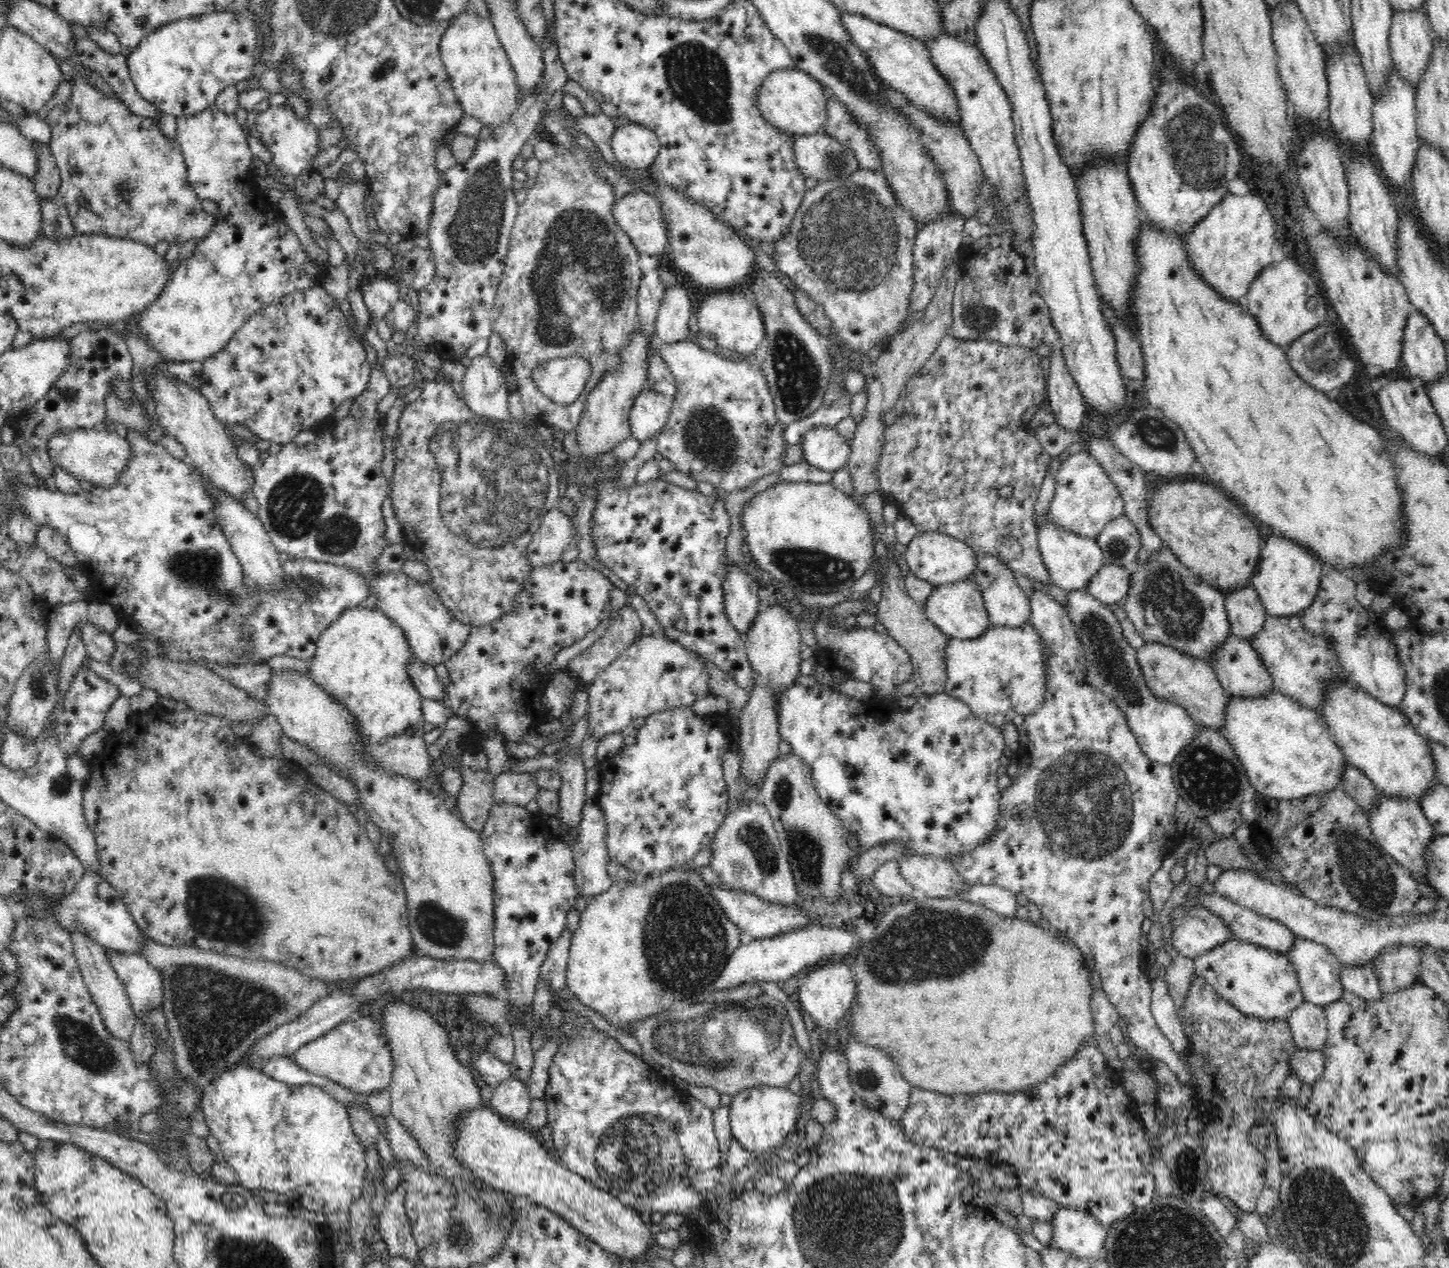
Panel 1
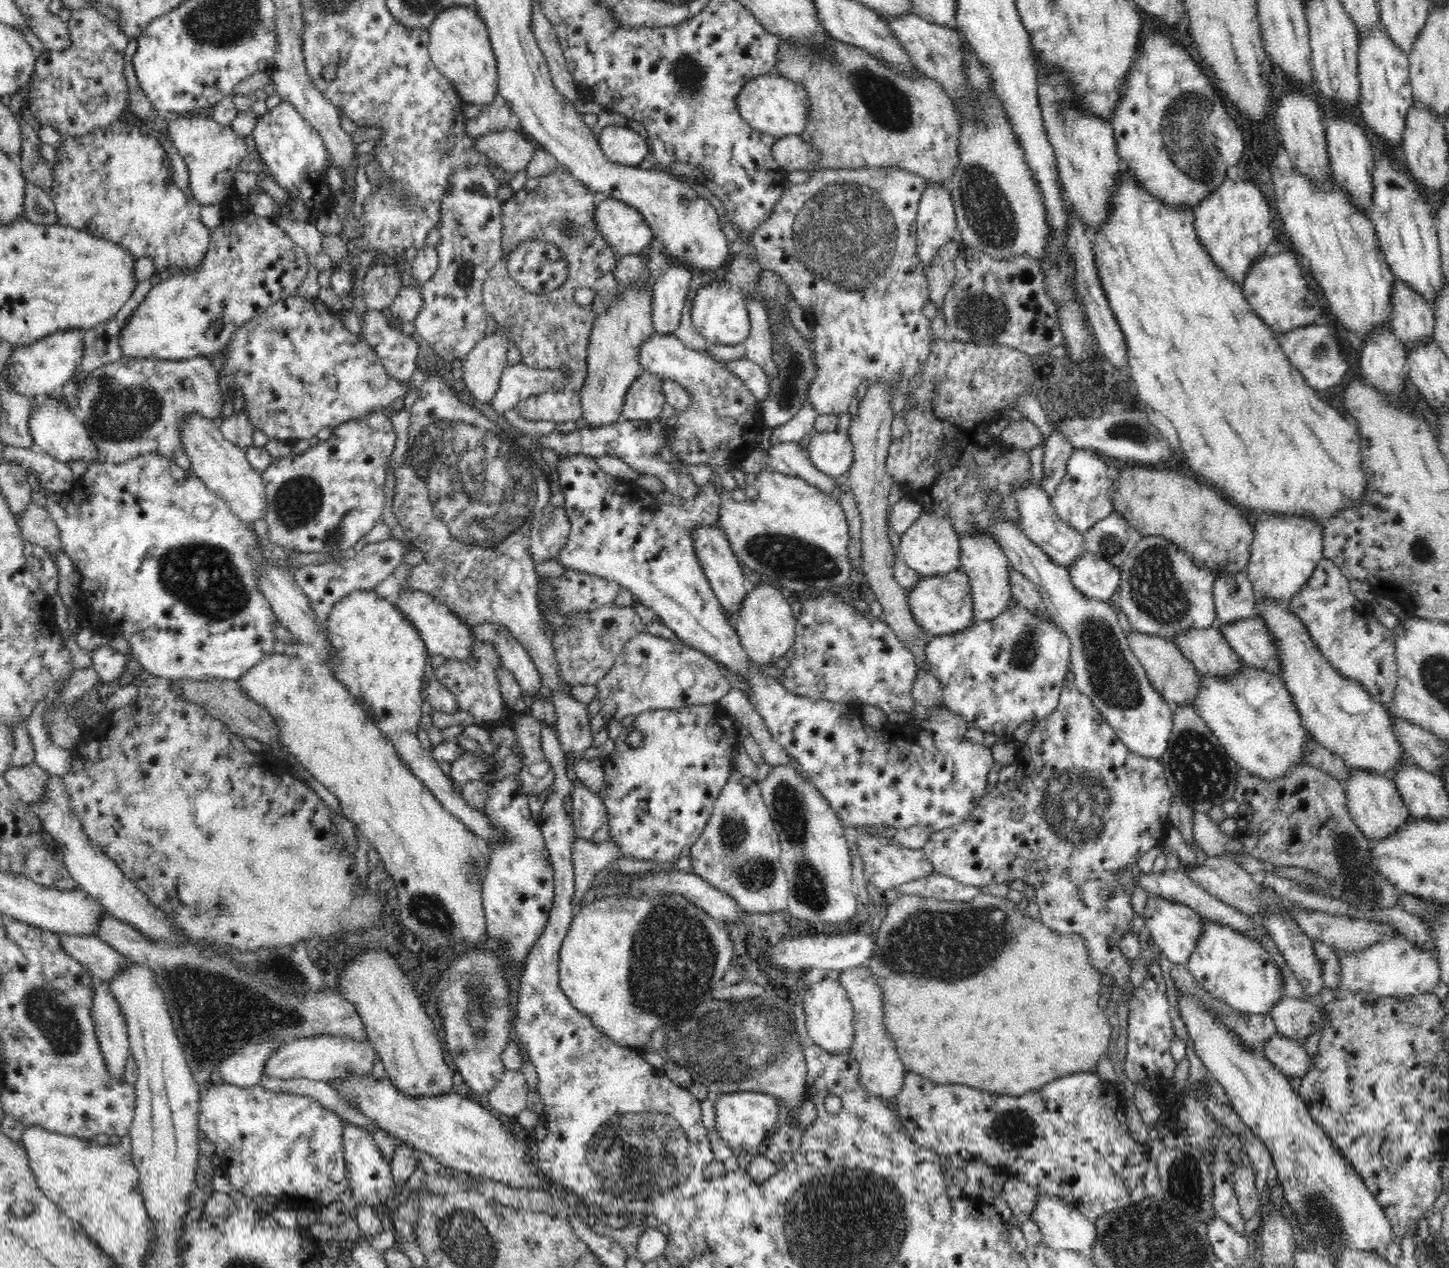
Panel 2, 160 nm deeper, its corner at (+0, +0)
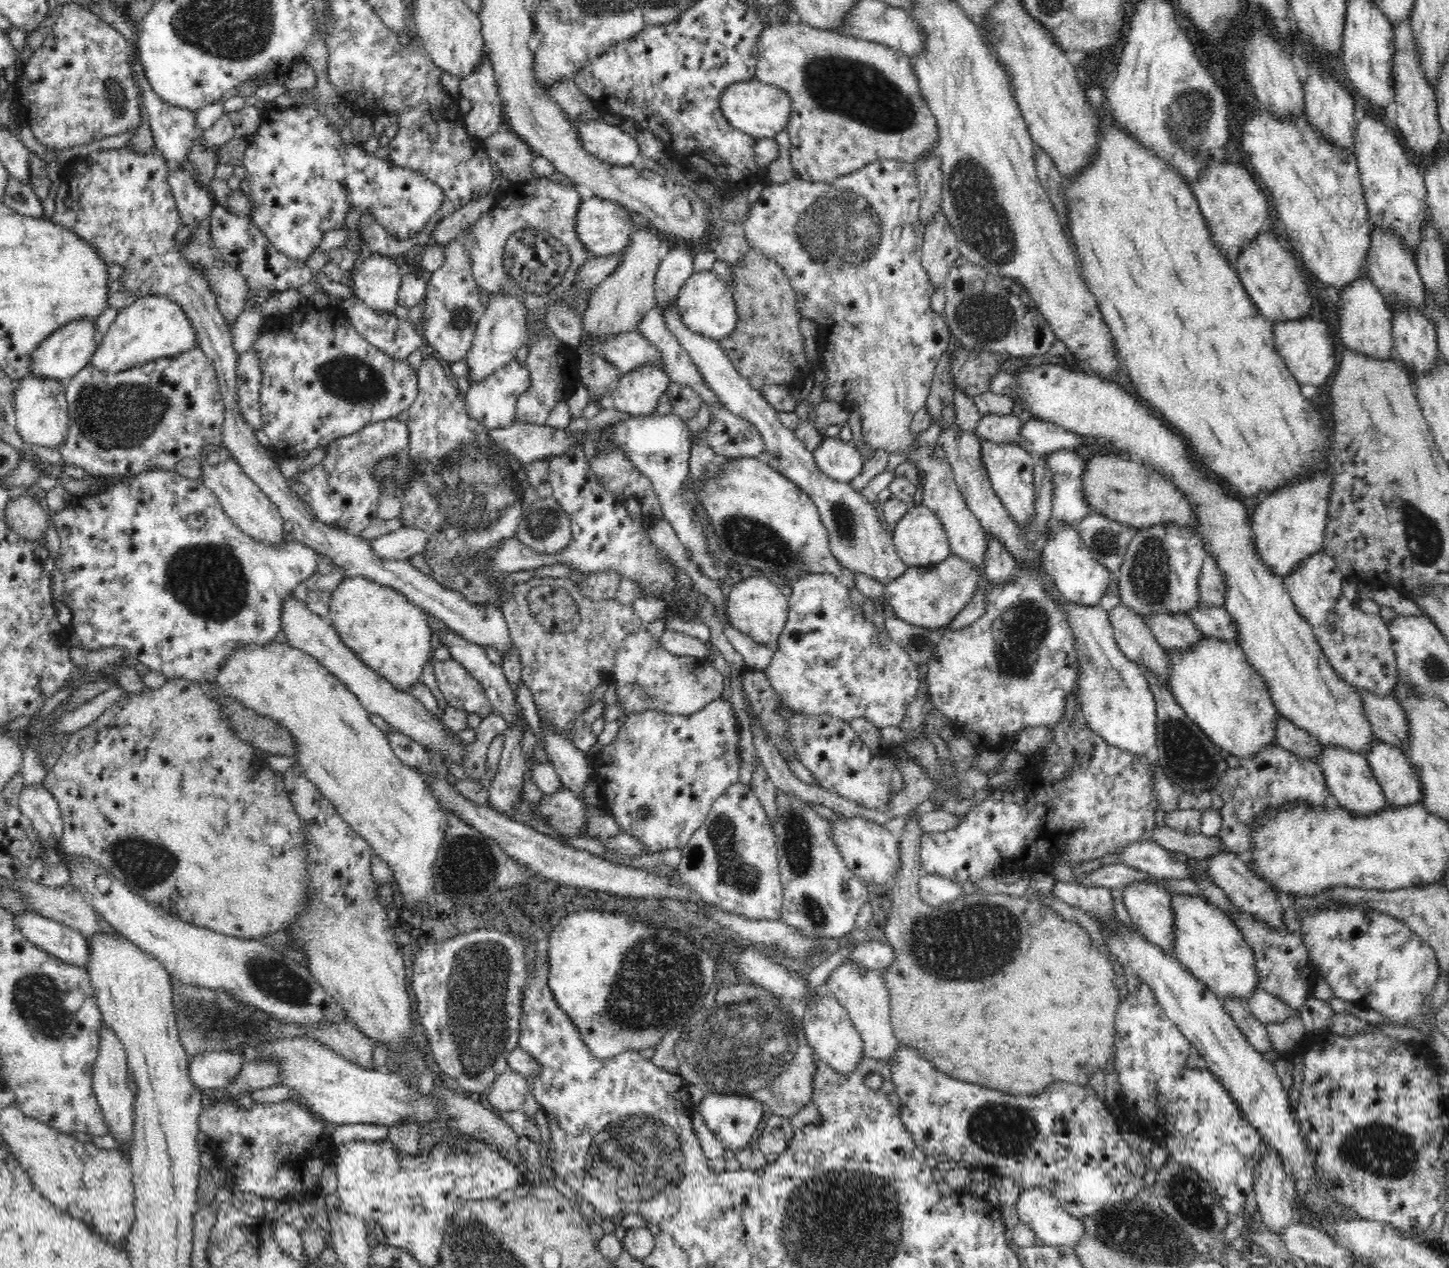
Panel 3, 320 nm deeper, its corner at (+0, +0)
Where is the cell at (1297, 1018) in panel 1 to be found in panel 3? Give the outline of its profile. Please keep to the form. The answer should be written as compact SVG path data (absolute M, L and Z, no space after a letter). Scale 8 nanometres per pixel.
M1254 989L1253 991L1246 1005L1249 1011L1265 1025L1269 1022L1284 1022L1284 1020L1291 1016L1300 1016L1298 1011L1290 1009L1288 1005L1284 1005L1282 1001L1265 992L1265 990Z

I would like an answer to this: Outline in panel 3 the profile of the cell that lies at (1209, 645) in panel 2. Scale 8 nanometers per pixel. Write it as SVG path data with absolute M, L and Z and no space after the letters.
M1150 613L1143 621L1152 631L1160 646L1170 652L1193 647L1203 636L1192 619L1184 613Z

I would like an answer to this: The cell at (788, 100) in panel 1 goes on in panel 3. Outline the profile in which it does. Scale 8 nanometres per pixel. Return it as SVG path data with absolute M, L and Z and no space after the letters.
M757 79L730 84L719 96L719 107L724 118L736 130L756 139L772 138L787 128L791 113L790 97L771 84L762 84Z

